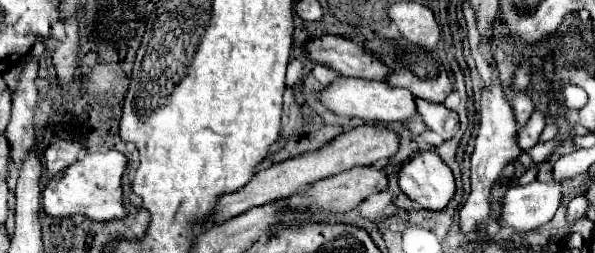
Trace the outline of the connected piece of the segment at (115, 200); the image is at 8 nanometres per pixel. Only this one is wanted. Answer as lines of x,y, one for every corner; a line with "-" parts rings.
120,151
106,153
86,153
84,159
56,173
42,193
44,211
50,217
72,217
76,213
84,213
94,221
110,221
124,219
128,209
122,201
122,175
126,169
126,155

